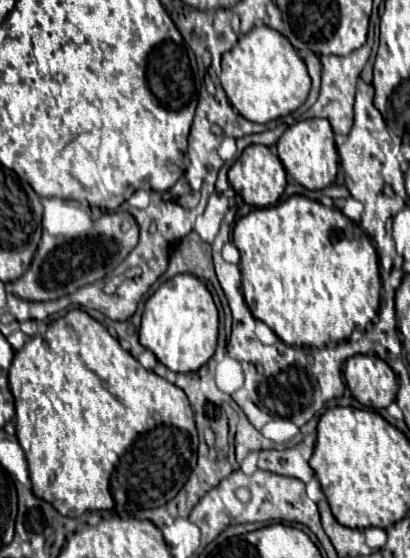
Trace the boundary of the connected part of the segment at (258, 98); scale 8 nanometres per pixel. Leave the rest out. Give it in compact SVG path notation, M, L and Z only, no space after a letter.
M265 24L255 26L247 34L241 34L237 46L223 54L221 68L221 86L231 106L247 120L259 124L267 124L297 110L307 100L311 88L307 66L299 58L291 42Z

